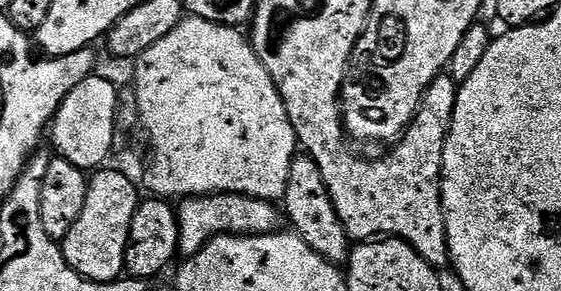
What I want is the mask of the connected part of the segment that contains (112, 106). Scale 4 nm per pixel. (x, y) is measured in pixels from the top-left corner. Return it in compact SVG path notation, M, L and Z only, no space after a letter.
M101 74L87 77L60 106L57 114L51 121L51 136L53 132L53 144L56 151L67 162L86 170L97 170L106 163L109 151L115 148L113 139L113 127L115 126L115 110L117 109L116 83L104 80Z

